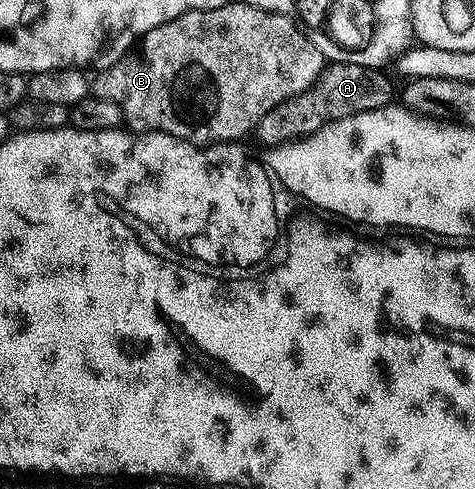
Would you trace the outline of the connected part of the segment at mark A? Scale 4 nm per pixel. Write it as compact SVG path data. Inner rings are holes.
M328 63L323 73L301 94L269 110L269 114L265 114L261 122L257 122L257 126L253 129L253 136L264 144L264 149L274 150L288 142L313 135L329 122L337 122L341 118L349 118L353 114L361 114L369 110L386 108L392 103L393 96L391 96L391 80L384 72L363 65Z

